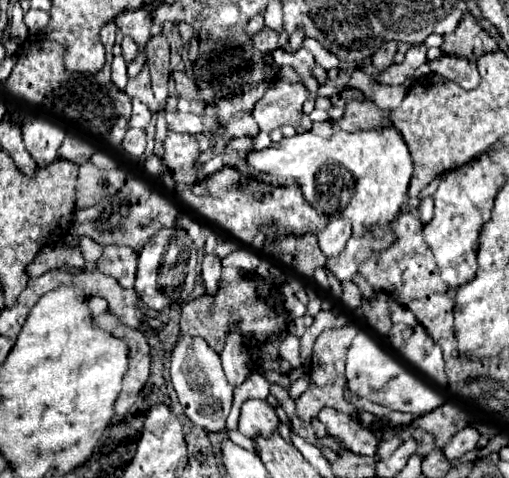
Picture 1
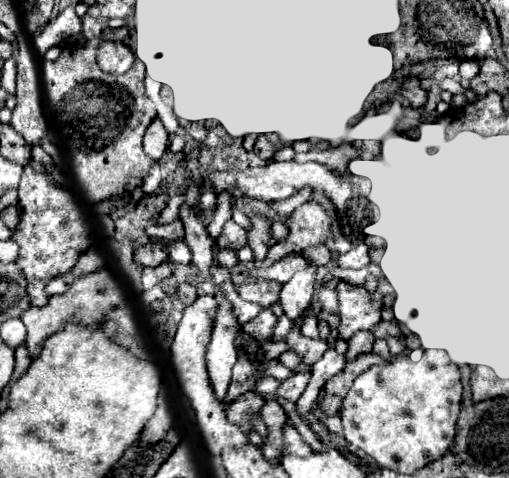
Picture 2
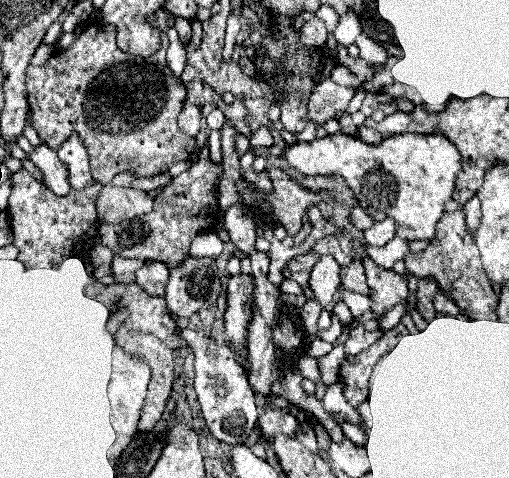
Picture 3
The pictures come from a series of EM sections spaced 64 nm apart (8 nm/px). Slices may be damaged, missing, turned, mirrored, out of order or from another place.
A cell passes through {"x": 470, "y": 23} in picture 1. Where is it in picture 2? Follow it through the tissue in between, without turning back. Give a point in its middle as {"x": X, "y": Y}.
{"x": 495, "y": 77}

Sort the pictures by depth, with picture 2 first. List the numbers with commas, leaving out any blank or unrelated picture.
2, 3, 1

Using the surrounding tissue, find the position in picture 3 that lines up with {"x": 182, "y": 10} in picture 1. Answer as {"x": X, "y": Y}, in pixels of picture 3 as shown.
{"x": 238, "y": 0}

